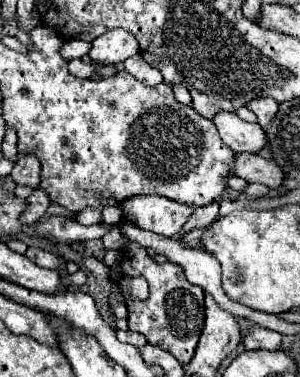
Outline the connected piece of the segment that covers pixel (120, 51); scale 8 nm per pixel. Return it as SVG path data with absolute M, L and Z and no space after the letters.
M113 28L93 40L89 56L95 60L95 64L117 64L125 62L129 56L137 52L139 52L137 38L123 28Z

